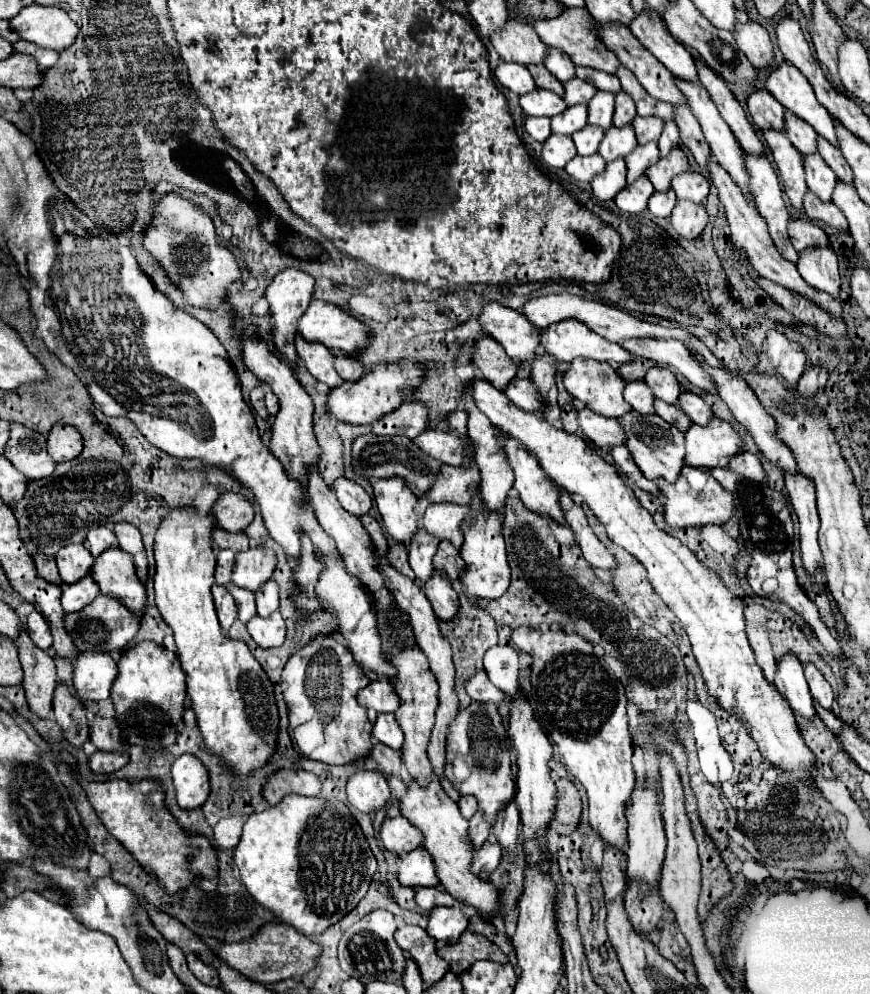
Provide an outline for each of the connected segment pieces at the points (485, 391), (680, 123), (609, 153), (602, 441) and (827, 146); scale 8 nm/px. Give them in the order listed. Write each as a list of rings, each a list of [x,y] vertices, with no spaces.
[[[475,381],[473,393],[477,407],[489,417],[489,421],[513,439],[519,439],[531,453],[535,453],[545,473],[559,487],[563,487],[571,495],[581,495],[581,499],[593,509],[595,517],[605,525],[611,541],[627,549],[645,565],[653,589],[677,615],[677,619],[687,631],[693,655],[701,667],[709,693],[719,701],[723,709],[739,715],[747,723],[751,737],[759,745],[761,755],[773,765],[781,765],[797,773],[799,779],[805,781],[805,785],[811,785],[813,777],[809,769],[813,767],[815,757],[805,745],[791,711],[793,707],[807,721],[815,715],[813,697],[803,677],[803,665],[799,663],[799,659],[793,653],[785,653],[779,659],[775,671],[777,687],[769,683],[761,667],[757,665],[753,649],[747,641],[741,601],[731,589],[725,587],[719,575],[699,563],[695,553],[691,553],[677,537],[671,537],[653,523],[651,513],[641,507],[631,487],[625,485],[625,481],[611,463],[597,455],[597,451],[593,451],[583,437],[571,435],[563,429],[555,429],[543,417],[523,413],[517,405],[513,405],[513,401],[509,401],[503,391],[495,389],[491,383]]]
[[[687,105],[675,107],[675,125],[679,127],[683,145],[693,153],[695,161],[703,169],[707,169],[707,157],[711,155],[711,149],[707,149],[707,141],[703,137],[703,131],[699,129],[699,123],[695,121],[695,117],[693,117],[691,109],[687,109]]]
[[[631,125],[609,127],[599,145],[599,155],[609,163],[615,157],[625,157],[627,153],[631,153],[635,145],[637,145],[637,139],[635,139],[635,131]]]
[[[591,409],[579,411],[579,425],[583,433],[597,445],[597,447],[615,447],[627,441],[625,429],[617,419],[603,417],[593,413]]]
[[[817,135],[817,151],[841,181],[845,181],[845,183],[853,181],[853,173],[851,173],[851,169],[849,169],[849,165],[847,165],[847,161],[845,161],[845,157],[843,157],[839,147],[835,149],[835,145],[825,141],[825,137]]]

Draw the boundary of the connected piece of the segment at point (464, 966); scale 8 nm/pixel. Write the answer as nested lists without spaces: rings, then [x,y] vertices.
[[[465,931],[461,935],[459,943],[439,947],[437,953],[439,953],[439,957],[443,957],[451,965],[451,971],[455,975],[467,971],[479,959],[507,963],[507,955],[495,943],[491,943],[487,937],[471,933],[471,931]]]

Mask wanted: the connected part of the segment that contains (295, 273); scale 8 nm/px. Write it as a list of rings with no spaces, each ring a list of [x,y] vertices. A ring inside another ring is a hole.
[[[285,269],[285,271],[281,271],[273,279],[273,283],[265,291],[265,297],[269,301],[269,313],[273,317],[273,345],[291,363],[297,363],[299,361],[299,357],[295,353],[295,345],[293,345],[295,327],[297,327],[297,321],[301,319],[301,315],[307,311],[307,307],[311,303],[313,283],[315,283],[313,277],[307,275],[307,273],[303,273],[303,271],[299,271],[299,269]]]

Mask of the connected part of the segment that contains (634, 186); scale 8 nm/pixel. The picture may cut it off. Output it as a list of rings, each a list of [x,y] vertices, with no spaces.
[[[641,175],[637,181],[625,185],[619,195],[615,195],[615,205],[625,213],[641,213],[647,209],[647,199],[653,193],[651,181],[647,181],[647,175]]]

